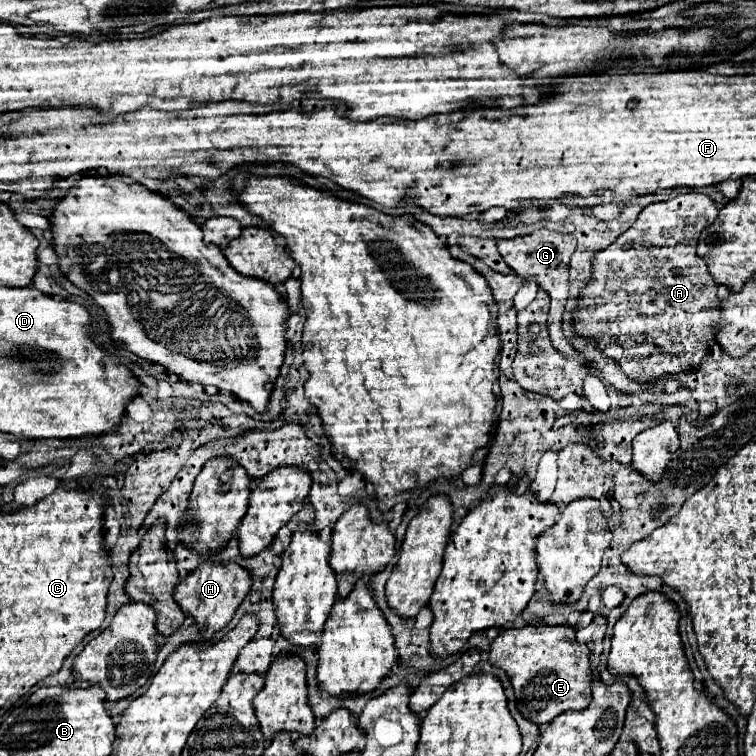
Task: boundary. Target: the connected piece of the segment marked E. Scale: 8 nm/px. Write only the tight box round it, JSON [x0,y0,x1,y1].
[490,625,590,727]

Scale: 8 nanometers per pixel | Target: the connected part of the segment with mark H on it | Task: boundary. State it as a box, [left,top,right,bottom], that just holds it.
[174,561,252,641]

